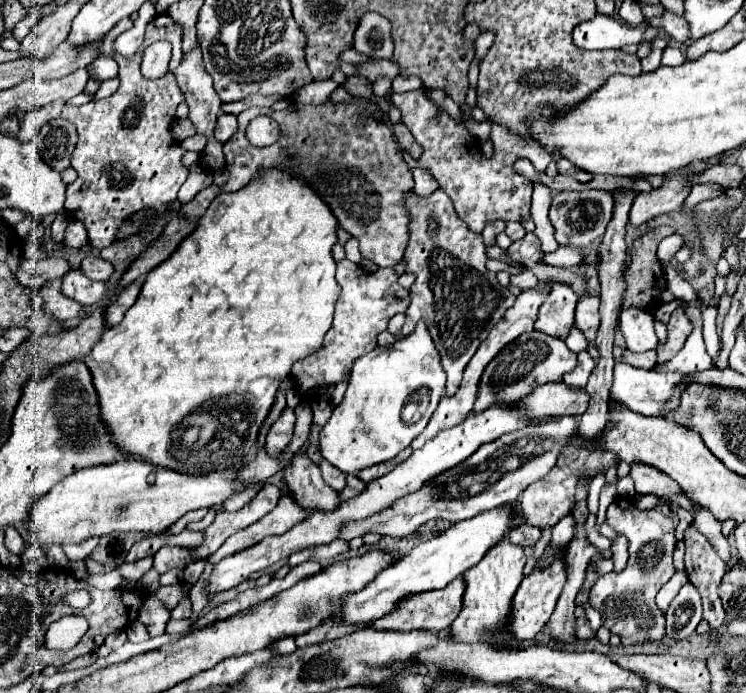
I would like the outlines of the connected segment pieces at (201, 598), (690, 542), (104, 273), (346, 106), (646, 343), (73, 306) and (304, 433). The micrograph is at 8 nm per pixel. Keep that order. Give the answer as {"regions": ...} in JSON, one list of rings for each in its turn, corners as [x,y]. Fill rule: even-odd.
{"regions":[[[[207,564],[205,570],[203,570],[203,574],[199,576],[197,584],[191,588],[191,594],[189,594],[189,598],[191,598],[191,612],[193,612],[191,618],[197,618],[205,610],[205,606],[209,604],[209,596],[205,592],[205,582],[211,576],[213,568],[215,568],[215,564]]],[[[693,526],[685,530],[685,546],[685,570],[689,582],[699,590],[703,598],[703,618],[711,624],[711,628],[717,628],[725,624],[725,610],[717,594],[719,582],[727,572],[725,562],[713,550],[709,540],[703,534],[697,534]]],[[[87,256],[87,258],[81,262],[81,270],[83,270],[83,274],[85,274],[87,278],[91,278],[91,280],[109,280],[115,268],[113,268],[107,260],[103,260],[103,258],[99,258],[99,256]]],[[[353,98],[351,102],[343,102],[343,104],[301,104],[301,102],[291,102],[285,110],[271,110],[271,108],[249,108],[245,112],[241,112],[239,118],[239,130],[237,134],[227,140],[223,144],[223,152],[225,152],[225,160],[227,160],[227,170],[231,170],[231,176],[227,180],[227,184],[219,187],[212,184],[208,188],[202,190],[192,201],[183,204],[179,210],[181,218],[189,218],[189,220],[199,219],[210,206],[211,202],[220,192],[235,192],[241,186],[245,186],[257,172],[257,168],[265,166],[279,166],[291,174],[303,176],[307,178],[317,192],[325,198],[325,202],[333,208],[333,214],[337,216],[341,228],[345,228],[349,234],[353,234],[359,240],[359,248],[363,252],[363,256],[371,262],[375,262],[377,266],[395,266],[399,264],[407,240],[409,240],[409,218],[405,214],[405,208],[401,206],[401,198],[405,190],[413,188],[413,178],[411,178],[411,170],[407,166],[407,162],[403,160],[399,146],[395,142],[395,138],[391,140],[391,130],[386,122],[378,122],[373,118],[372,114],[380,112],[379,106],[367,98]],[[255,116],[271,116],[281,124],[281,140],[267,146],[267,148],[255,148],[251,144],[247,144],[245,138],[245,127],[251,118]]],[[[635,306],[621,310],[619,314],[619,330],[627,342],[631,352],[647,352],[657,348],[655,336],[655,320],[649,312],[639,310]]],[[[51,280],[47,282],[39,292],[37,292],[37,298],[43,298],[44,310],[48,314],[55,314],[55,318],[59,318],[61,321],[77,320],[81,316],[81,310],[83,306],[79,302],[75,302],[73,298],[67,298],[63,292],[61,292],[61,280]]],[[[299,404],[295,408],[296,422],[295,422],[295,436],[289,444],[289,452],[295,452],[299,450],[299,446],[305,444],[307,436],[309,436],[309,428],[311,428],[311,420],[313,420],[313,412],[309,406],[305,404]]]]}

